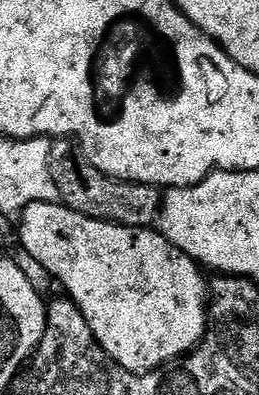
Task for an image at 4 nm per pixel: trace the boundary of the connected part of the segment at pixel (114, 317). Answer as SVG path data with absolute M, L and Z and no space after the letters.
M59 201L56 203L30 203L23 209L20 218L17 220L16 235L22 238L23 248L21 248L21 250L38 261L40 265L47 270L51 280L58 282L59 279L59 281L62 282L62 287L66 290L63 292L78 306L80 313L88 321L88 325L92 329L92 333L96 337L98 344L106 351L107 356L125 371L132 371L135 373L157 372L159 369L165 368L162 366L164 366L169 359L178 361L189 355L190 352L202 342L202 338L206 336L208 330L208 324L206 324L208 287L206 291L206 283L202 280L201 275L203 272L200 270L199 264L195 262L195 260L189 259L183 251L176 249L157 230L144 227L121 227L118 223L105 223L99 219L89 219L80 213L76 213L71 207L67 207L65 203Z

